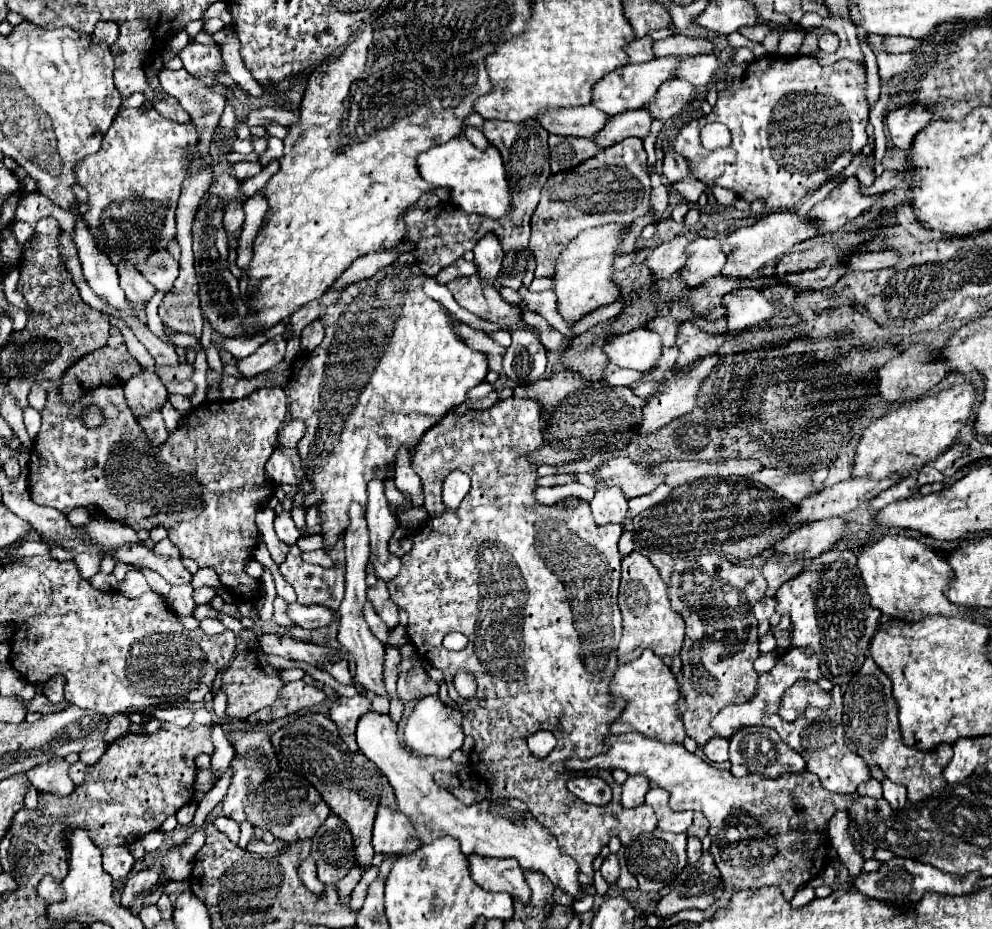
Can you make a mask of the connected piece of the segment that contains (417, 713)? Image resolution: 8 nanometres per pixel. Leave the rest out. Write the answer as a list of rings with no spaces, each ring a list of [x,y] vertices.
[[[426,696],[422,698],[414,710],[410,712],[406,726],[404,726],[404,746],[418,756],[436,756],[436,758],[450,758],[450,754],[458,748],[462,748],[464,732],[460,726],[454,724],[450,714],[446,712],[446,706],[440,702],[438,696]]]

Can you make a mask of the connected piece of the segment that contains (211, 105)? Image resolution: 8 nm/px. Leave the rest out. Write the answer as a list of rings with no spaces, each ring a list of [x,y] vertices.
[[[162,68],[158,78],[162,88],[176,96],[182,108],[192,116],[192,122],[204,128],[204,140],[208,140],[208,136],[212,136],[212,128],[220,122],[226,100],[220,94],[210,92],[206,84],[200,84],[200,80],[190,76],[184,68]]]

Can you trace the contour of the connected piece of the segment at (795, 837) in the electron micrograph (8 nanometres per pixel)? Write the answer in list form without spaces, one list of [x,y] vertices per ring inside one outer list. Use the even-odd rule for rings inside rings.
[[[638,732],[620,736],[608,734],[604,746],[608,748],[604,754],[586,760],[568,758],[564,762],[566,770],[626,770],[630,776],[640,774],[646,776],[652,786],[670,792],[670,808],[674,812],[700,810],[710,822],[710,852],[724,880],[722,906],[740,890],[764,886],[780,888],[788,900],[796,888],[820,876],[828,862],[828,820],[834,812],[848,810],[856,802],[856,794],[834,794],[822,788],[812,772],[784,774],[780,778],[756,774],[734,778],[730,770],[710,766],[696,754],[690,754],[682,744],[648,740]],[[792,800],[800,804],[800,810],[792,806]]]

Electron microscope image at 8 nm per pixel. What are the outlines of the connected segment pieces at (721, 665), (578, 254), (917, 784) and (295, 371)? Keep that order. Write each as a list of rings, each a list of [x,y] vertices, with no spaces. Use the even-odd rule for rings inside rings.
[[[714,554],[700,556],[696,562],[690,562],[690,566],[672,572],[668,596],[686,622],[686,638],[680,652],[682,670],[678,674],[678,684],[688,702],[683,721],[686,734],[692,736],[698,746],[714,736],[710,720],[720,708],[750,700],[756,690],[758,674],[752,664],[760,656],[760,650],[758,620],[752,616],[752,606],[764,592],[766,580],[758,566],[730,562]],[[698,658],[706,670],[698,670]]]
[[[620,224],[588,228],[588,230],[580,232],[568,244],[568,248],[560,254],[560,258],[556,262],[554,290],[556,290],[556,298],[558,298],[558,312],[562,314],[564,320],[576,322],[584,314],[588,314],[600,306],[606,306],[620,296],[620,288],[618,288],[618,284],[614,284],[612,272],[614,272],[614,260],[616,260],[616,256],[620,256],[618,248],[628,238],[630,230],[632,230],[630,226],[620,226]]]
[[[868,658],[862,664],[862,668],[852,678],[852,682],[848,682],[846,686],[844,728],[846,728],[848,748],[852,748],[858,756],[862,756],[868,764],[876,764],[892,782],[904,784],[910,802],[920,802],[928,798],[932,792],[946,786],[942,768],[952,758],[952,746],[938,744],[936,750],[922,752],[918,748],[910,748],[904,744],[898,726],[898,706],[892,696],[892,682],[876,666],[872,658]]]
[[[416,250],[412,252],[402,252],[398,256],[396,262],[392,262],[386,268],[380,268],[374,276],[370,278],[362,278],[354,284],[350,284],[340,300],[332,306],[328,306],[322,314],[322,320],[326,324],[326,336],[322,340],[322,344],[318,348],[314,348],[314,352],[300,352],[292,364],[292,376],[290,376],[290,392],[288,392],[288,410],[292,418],[302,418],[308,424],[306,434],[302,436],[300,444],[298,444],[298,452],[304,464],[304,472],[308,476],[308,480],[314,482],[314,488],[322,490],[324,498],[322,498],[322,534],[324,534],[324,548],[332,548],[332,544],[336,544],[338,536],[346,530],[348,526],[348,506],[350,502],[358,502],[362,506],[366,506],[366,484],[380,476],[382,480],[386,480],[386,464],[394,462],[396,452],[400,446],[406,446],[408,450],[412,450],[420,436],[432,428],[452,406],[460,406],[466,400],[466,392],[478,384],[484,382],[486,372],[488,372],[488,362],[486,362],[486,354],[478,352],[474,348],[470,348],[460,336],[456,336],[454,332],[454,314],[450,314],[440,302],[428,298],[422,290],[422,282],[424,282],[426,274],[420,270],[420,260],[416,256]]]

